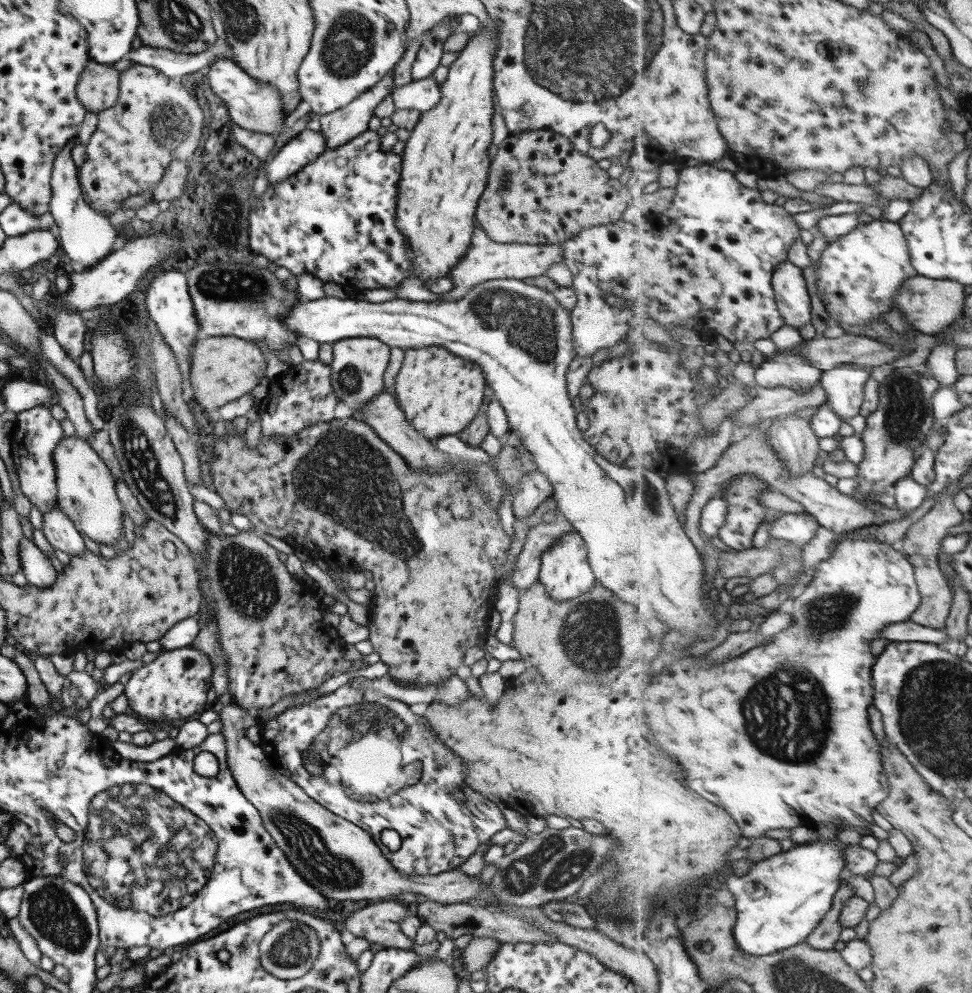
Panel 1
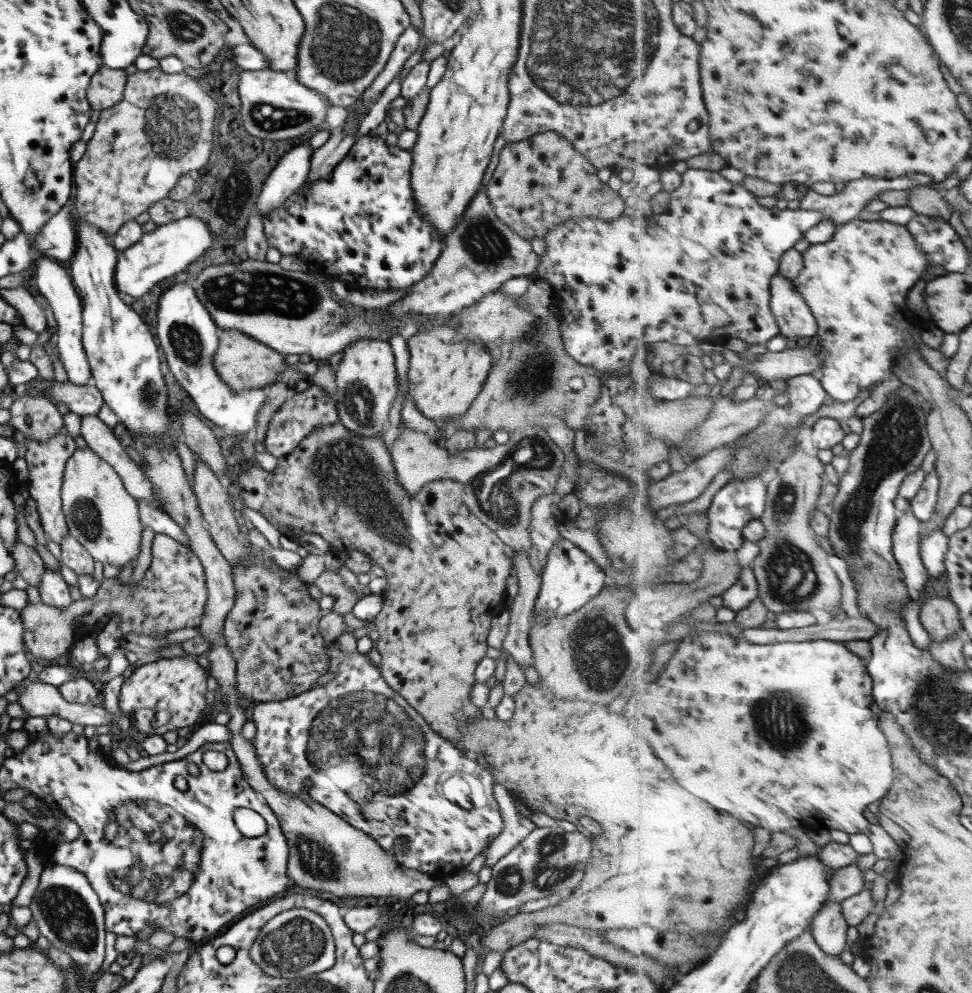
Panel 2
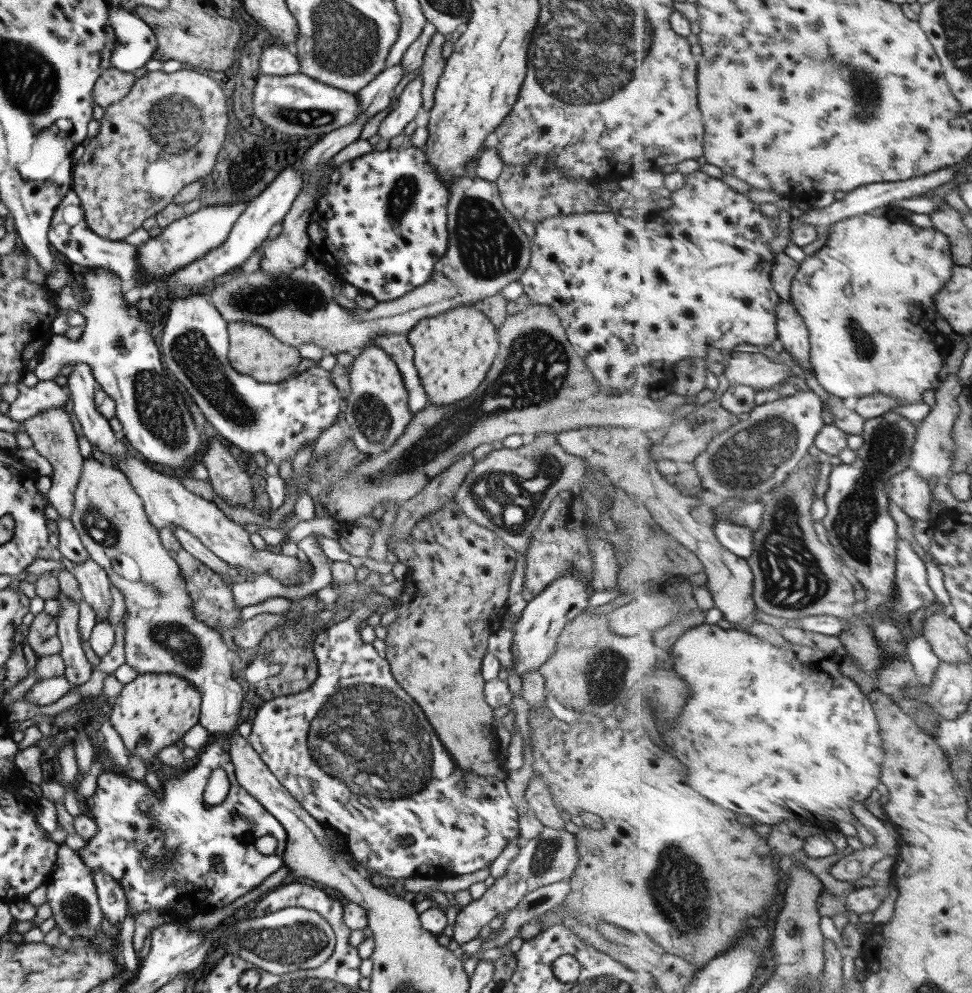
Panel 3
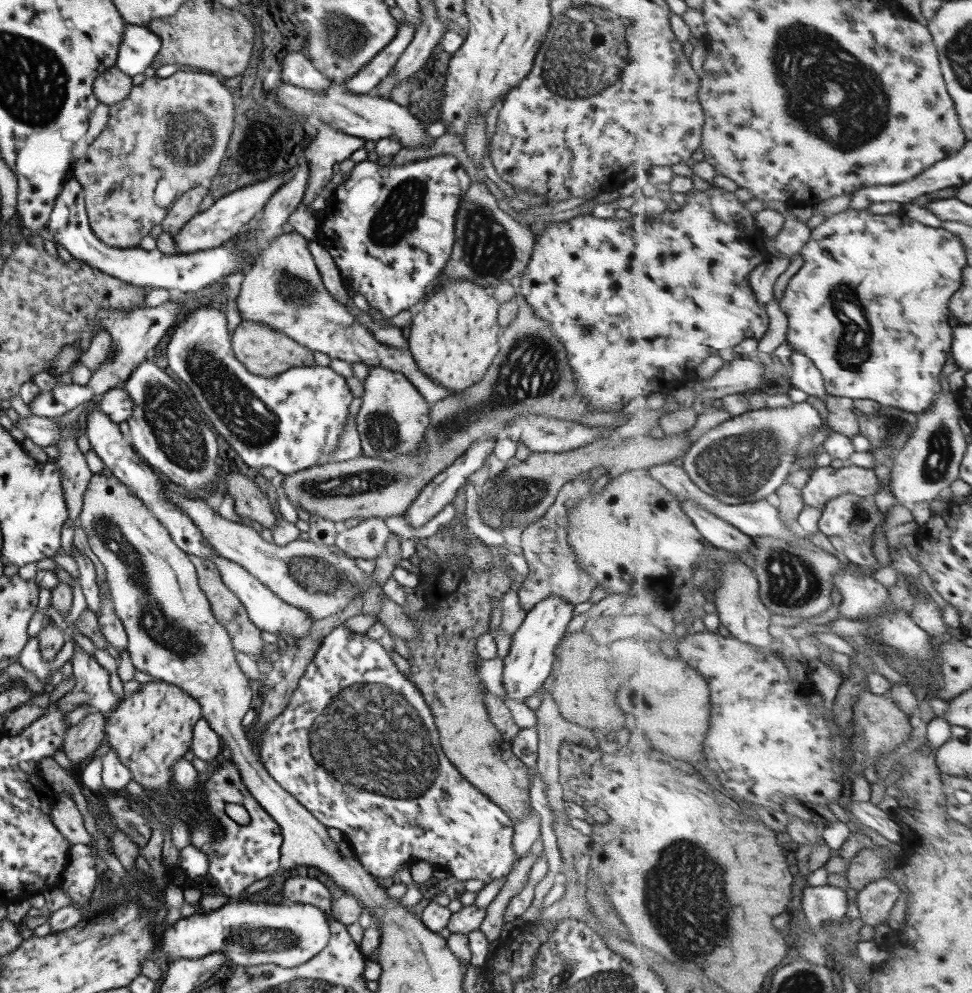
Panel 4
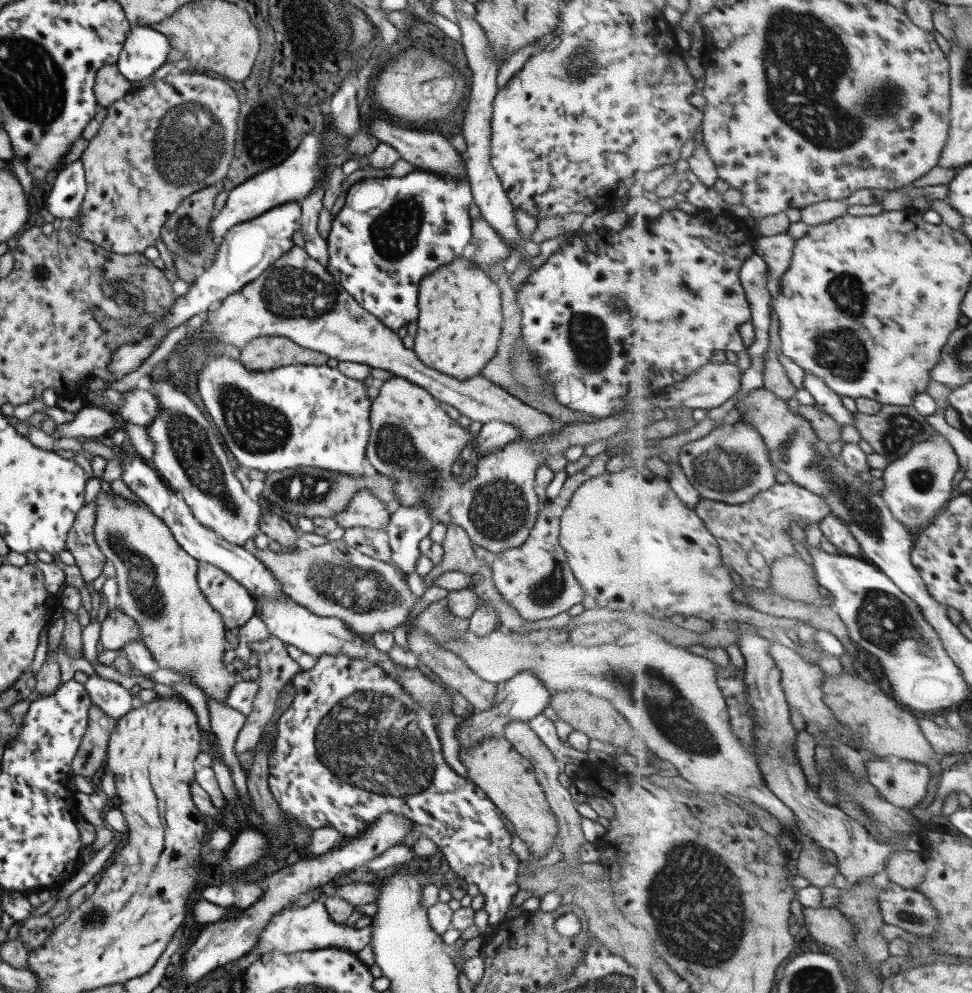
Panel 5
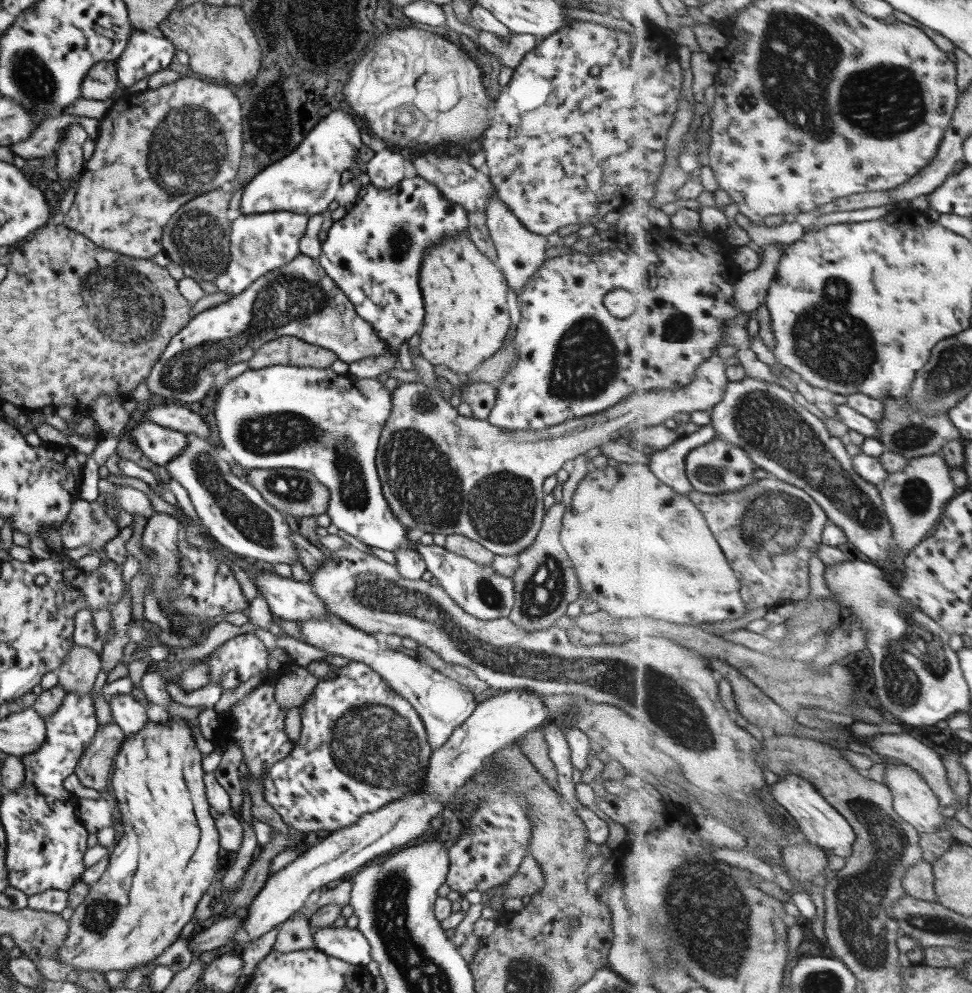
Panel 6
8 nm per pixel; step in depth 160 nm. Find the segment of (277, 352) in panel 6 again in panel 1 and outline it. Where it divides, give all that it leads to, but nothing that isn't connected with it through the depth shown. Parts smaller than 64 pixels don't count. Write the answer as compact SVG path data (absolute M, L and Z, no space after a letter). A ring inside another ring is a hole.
M233 336L197 338L189 363L187 380L193 397L190 404L200 405L205 414L247 394L259 383L266 370L266 361L258 346Z

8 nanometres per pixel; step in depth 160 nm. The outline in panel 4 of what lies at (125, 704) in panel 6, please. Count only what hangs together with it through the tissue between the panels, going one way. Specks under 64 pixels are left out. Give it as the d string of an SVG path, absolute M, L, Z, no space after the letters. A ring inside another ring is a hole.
M78 645L74 646L69 659L75 684L58 699L58 708L68 712L79 705L89 705L99 712L112 711L119 699L115 699L109 689L109 673Z

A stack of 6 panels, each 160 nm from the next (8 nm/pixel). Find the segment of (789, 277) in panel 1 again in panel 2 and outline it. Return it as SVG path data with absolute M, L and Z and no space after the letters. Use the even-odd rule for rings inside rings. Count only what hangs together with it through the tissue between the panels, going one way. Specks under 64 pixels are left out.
M781 273L774 276L770 302L785 338L810 338L818 335L818 320L793 280Z

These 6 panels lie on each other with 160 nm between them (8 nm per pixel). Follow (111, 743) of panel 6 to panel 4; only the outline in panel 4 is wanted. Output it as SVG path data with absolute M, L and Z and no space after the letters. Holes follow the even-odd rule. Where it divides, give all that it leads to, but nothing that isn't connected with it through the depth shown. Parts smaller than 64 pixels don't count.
M91 710L81 722L70 726L64 732L62 751L72 765L93 756L98 748L105 746L104 724L105 719L101 713Z

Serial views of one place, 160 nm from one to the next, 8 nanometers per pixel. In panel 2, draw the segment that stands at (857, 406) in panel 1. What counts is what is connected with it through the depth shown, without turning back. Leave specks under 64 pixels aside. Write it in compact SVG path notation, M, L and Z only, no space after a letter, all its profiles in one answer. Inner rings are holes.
M860 219L839 224L834 238L823 244L811 245L804 252L805 268L793 279L798 291L803 295L812 313L818 320L818 336L823 356L822 377L819 379L827 395L837 403L855 400L861 390L873 387L875 382L882 383L892 378L904 377L900 369L899 356L907 350L918 350L917 346L926 344L929 339L923 327L916 327L907 320L907 292L921 280L927 282L937 278L939 271L922 251L922 244L914 237L907 226L878 219L865 221ZM915 330L920 342L913 338Z

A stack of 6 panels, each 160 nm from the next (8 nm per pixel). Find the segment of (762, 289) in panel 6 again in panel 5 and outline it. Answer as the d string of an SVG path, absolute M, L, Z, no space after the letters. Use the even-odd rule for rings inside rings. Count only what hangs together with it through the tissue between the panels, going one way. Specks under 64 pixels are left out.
M787 232L777 236L760 236L759 240L753 243L754 252L762 256L769 265L767 289L772 296L776 296L780 291L782 276L791 266L797 241L798 239Z

